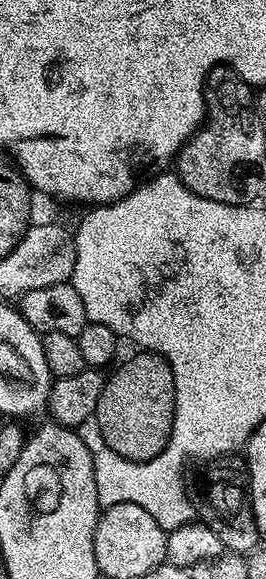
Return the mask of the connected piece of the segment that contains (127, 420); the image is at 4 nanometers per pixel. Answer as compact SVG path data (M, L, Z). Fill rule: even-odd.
M143 350L135 354L137 356L130 357L112 377L105 379L94 419L106 446L110 446L114 454L122 454L124 460L146 462L162 454L168 444L174 426L176 391L174 374L166 358Z

